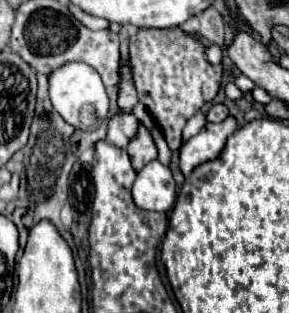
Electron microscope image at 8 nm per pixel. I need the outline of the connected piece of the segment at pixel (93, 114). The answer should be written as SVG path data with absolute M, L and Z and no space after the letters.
M66 63L58 69L54 69L48 75L48 85L50 85L48 91L50 91L50 101L52 101L54 109L72 127L94 131L108 117L108 95L102 85L102 79L100 79L98 71L88 67L86 63Z

